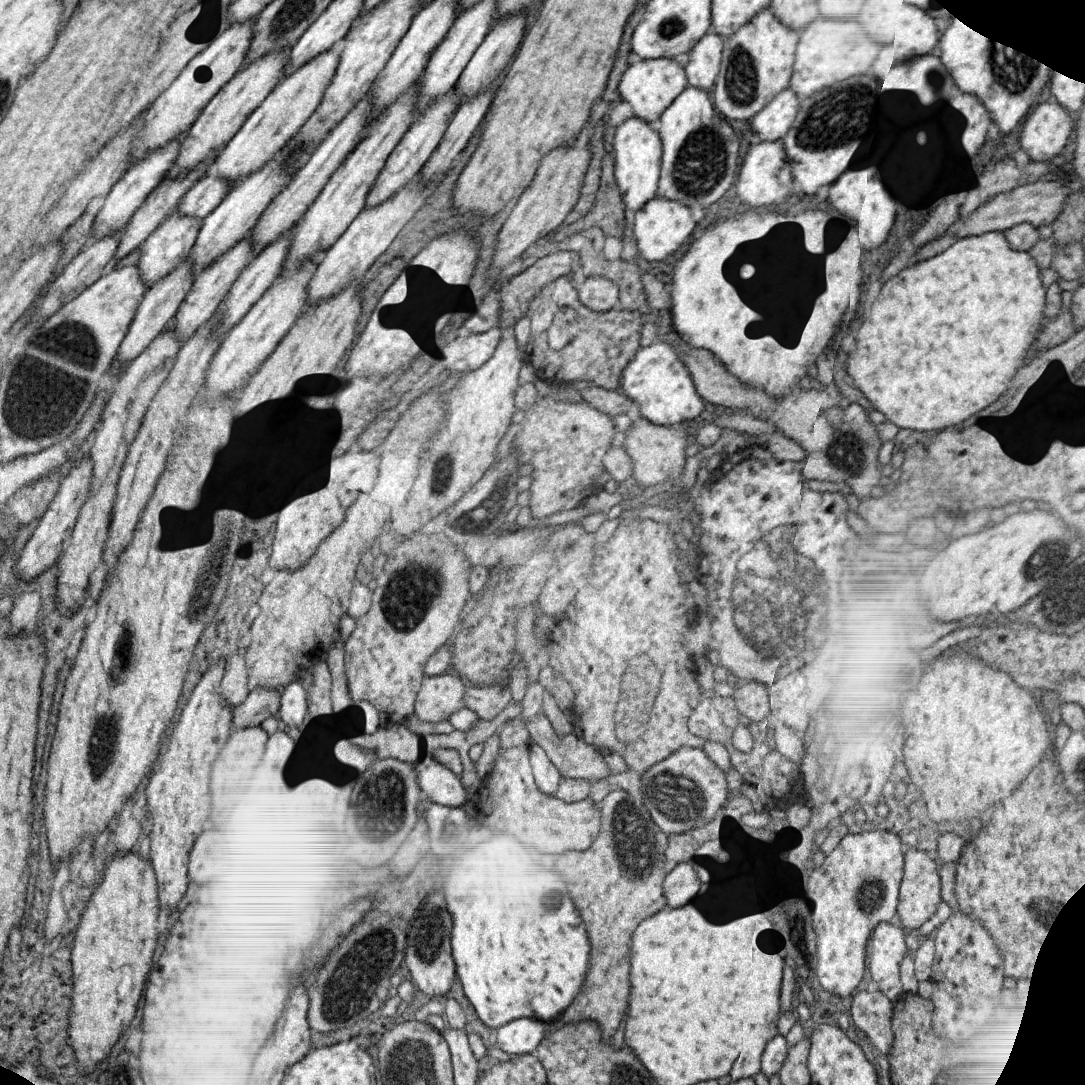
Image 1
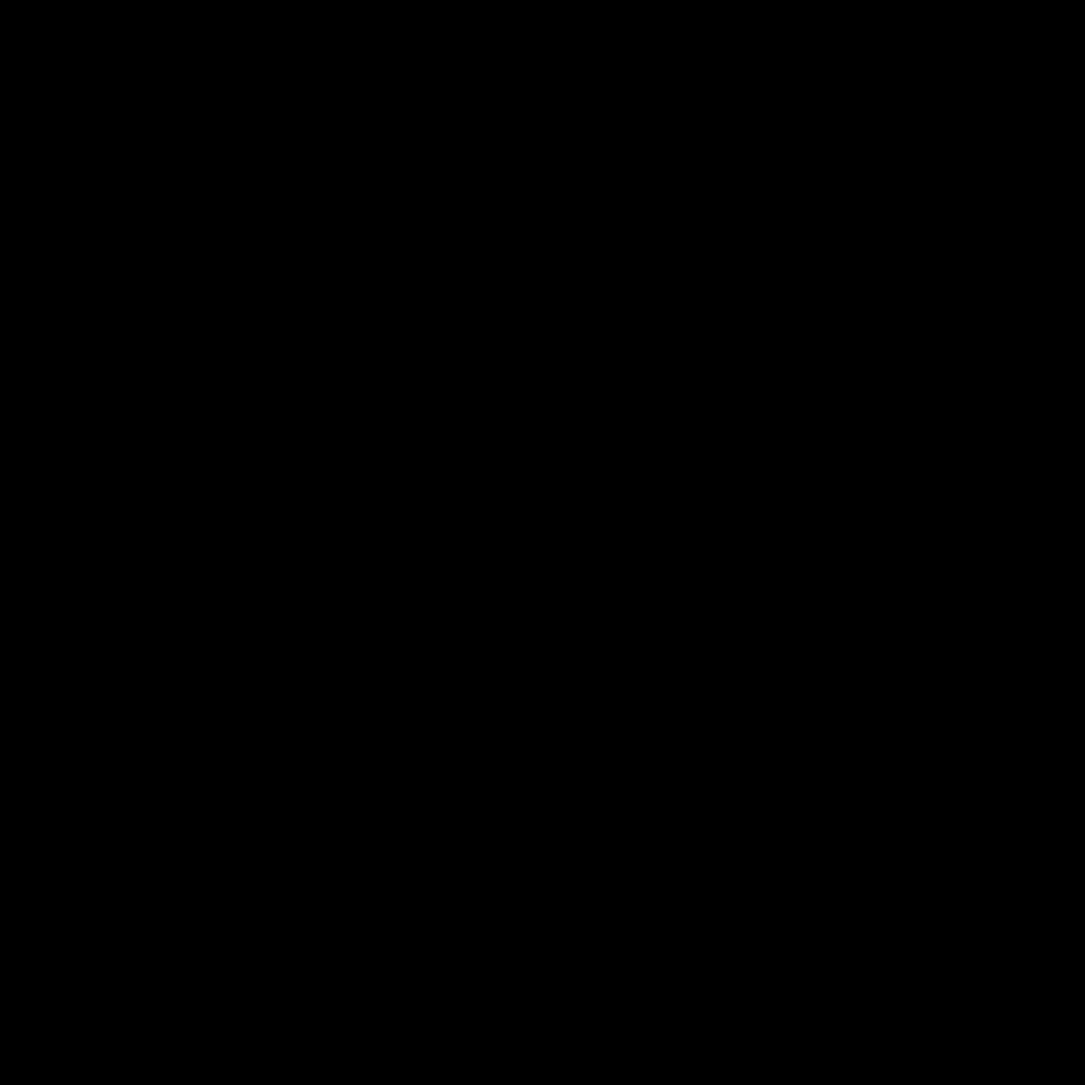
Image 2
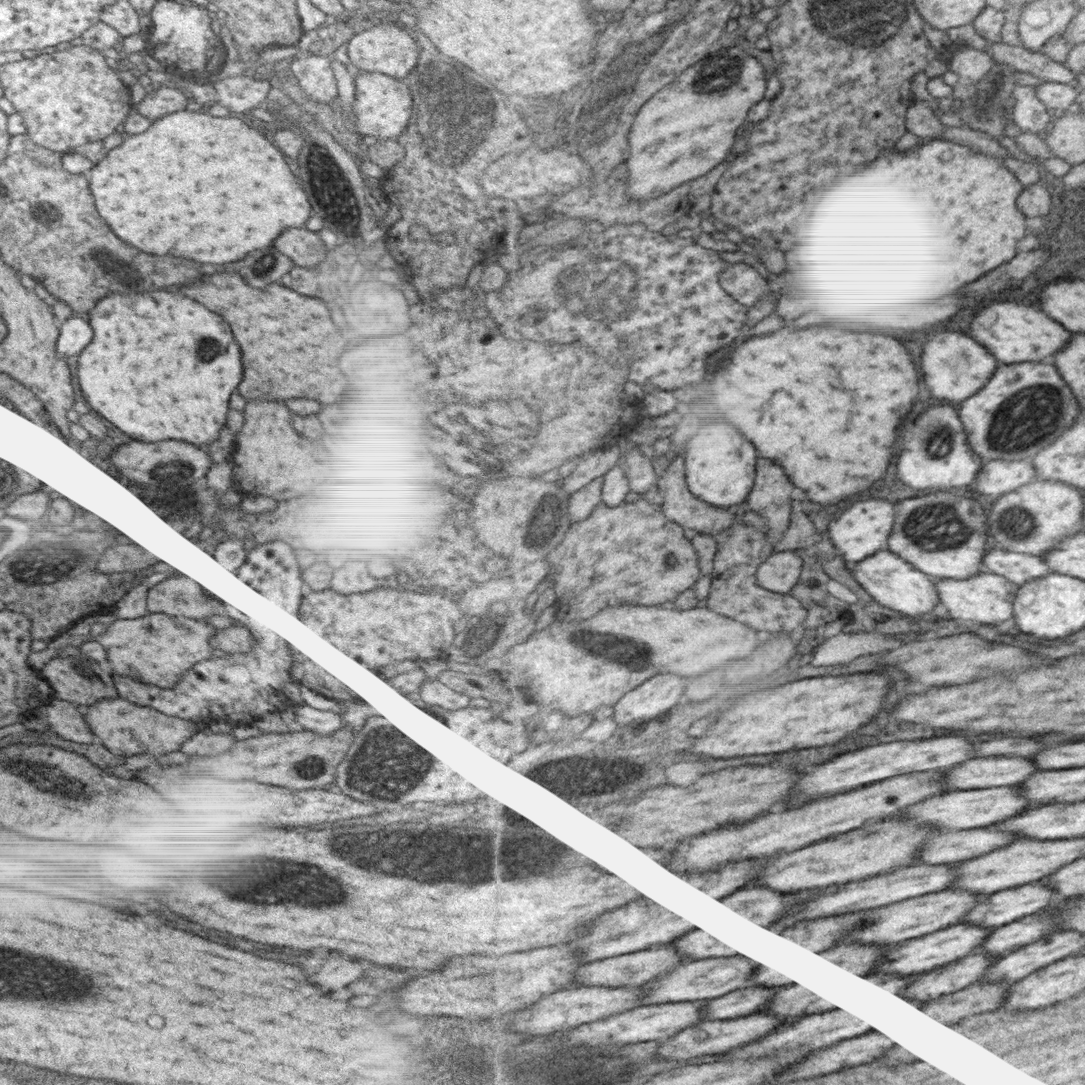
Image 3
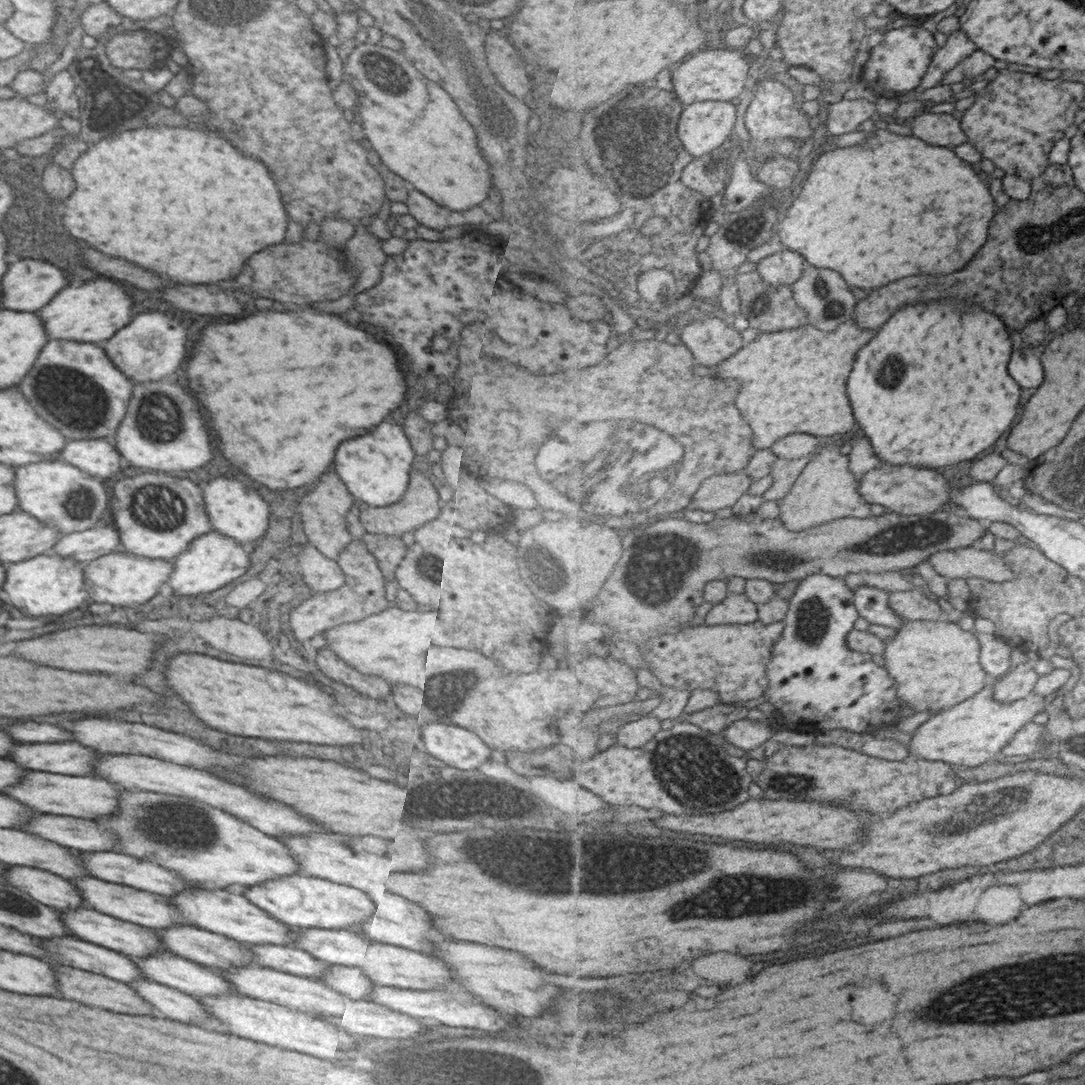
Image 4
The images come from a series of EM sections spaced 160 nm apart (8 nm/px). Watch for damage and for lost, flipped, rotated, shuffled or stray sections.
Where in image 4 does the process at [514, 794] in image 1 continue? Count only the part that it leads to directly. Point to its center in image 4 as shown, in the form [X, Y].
[825, 490]

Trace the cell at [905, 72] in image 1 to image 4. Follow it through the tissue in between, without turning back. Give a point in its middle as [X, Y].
[5, 345]

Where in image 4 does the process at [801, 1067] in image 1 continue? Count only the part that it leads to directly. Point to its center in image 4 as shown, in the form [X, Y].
[937, 127]

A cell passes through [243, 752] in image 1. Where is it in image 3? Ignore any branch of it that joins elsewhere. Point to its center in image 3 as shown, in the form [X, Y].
[125, 729]

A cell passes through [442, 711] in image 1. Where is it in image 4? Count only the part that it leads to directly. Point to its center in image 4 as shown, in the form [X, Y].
[737, 608]

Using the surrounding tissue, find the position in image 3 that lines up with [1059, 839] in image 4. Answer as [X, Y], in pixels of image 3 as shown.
[18, 827]

